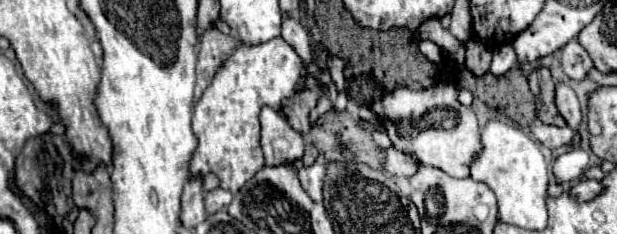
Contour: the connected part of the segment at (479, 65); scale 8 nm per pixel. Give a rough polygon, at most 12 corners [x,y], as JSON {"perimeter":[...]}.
{"perimeter":[[473,37],[465,43],[465,67],[485,75],[491,65],[491,51]]}

